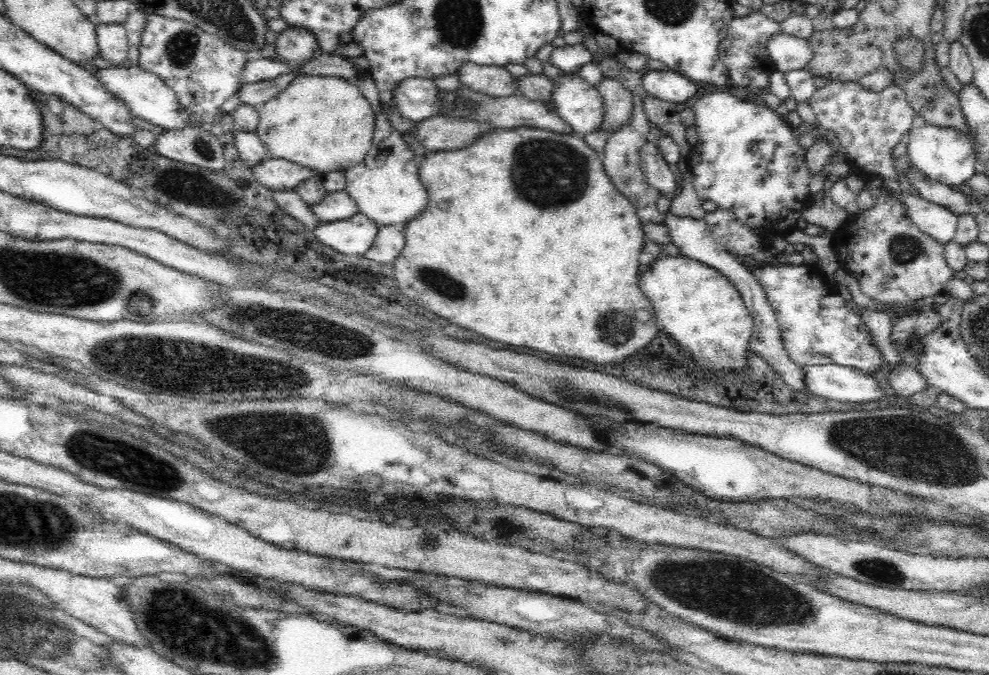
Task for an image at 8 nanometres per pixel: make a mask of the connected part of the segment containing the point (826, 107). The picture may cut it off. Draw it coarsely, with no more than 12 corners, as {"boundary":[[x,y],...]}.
{"boundary":[[828,82],[808,100],[862,180],[890,158],[916,112],[902,86]]}

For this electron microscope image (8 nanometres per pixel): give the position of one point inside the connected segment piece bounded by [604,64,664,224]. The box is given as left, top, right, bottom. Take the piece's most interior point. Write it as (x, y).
(622, 151)

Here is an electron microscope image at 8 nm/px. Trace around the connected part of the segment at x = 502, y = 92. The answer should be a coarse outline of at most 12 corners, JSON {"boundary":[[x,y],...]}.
{"boundary":[[466,62],[462,86],[488,96],[518,94],[516,78],[500,66]]}

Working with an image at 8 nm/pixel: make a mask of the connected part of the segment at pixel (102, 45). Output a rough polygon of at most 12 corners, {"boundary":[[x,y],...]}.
{"boundary":[[98,24],[100,58],[128,64],[130,42],[122,24]]}

